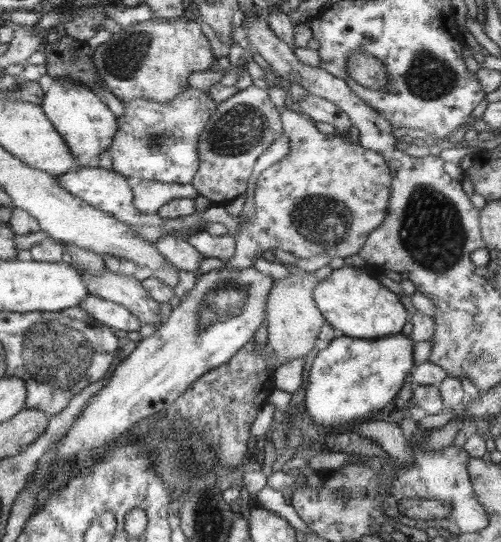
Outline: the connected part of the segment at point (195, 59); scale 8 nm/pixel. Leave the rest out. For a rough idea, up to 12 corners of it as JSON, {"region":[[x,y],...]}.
{"region":[[197,17],[118,28],[93,49],[123,104],[177,99],[216,57]]}

